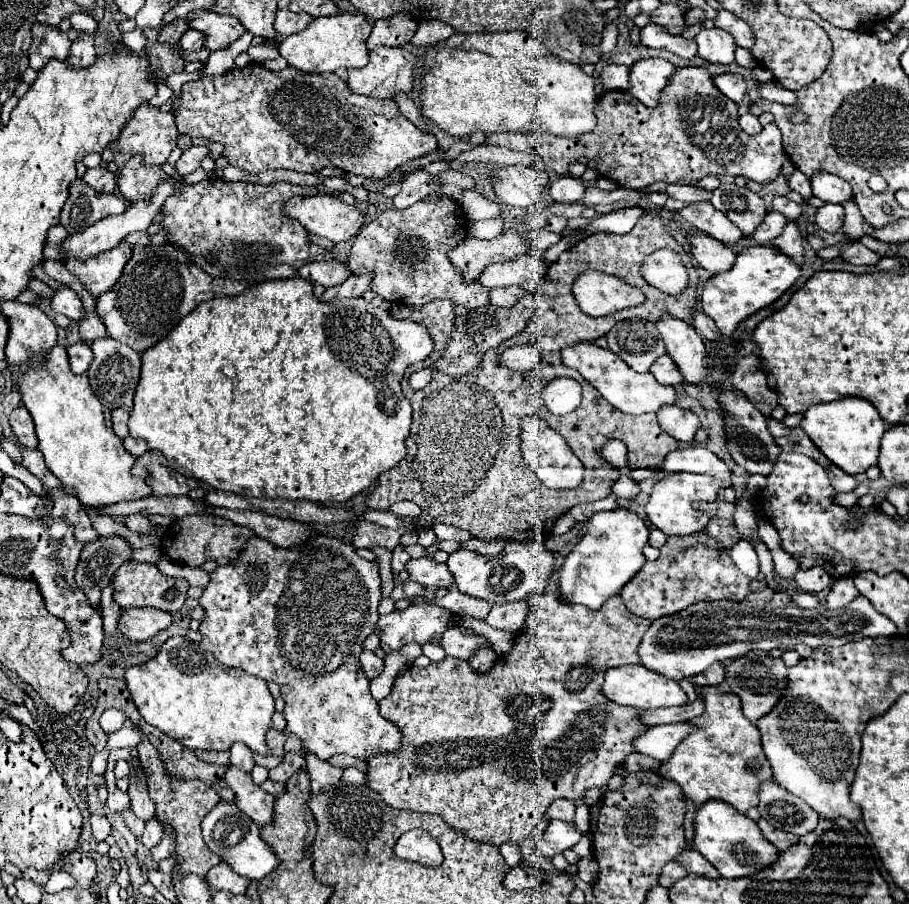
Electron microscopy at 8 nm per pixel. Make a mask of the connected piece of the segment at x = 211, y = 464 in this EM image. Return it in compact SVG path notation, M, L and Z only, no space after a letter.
M287 278L287 280L269 280L269 282L263 282L255 288L251 288L249 292L245 294L239 294L235 298L217 298L217 300L207 300L205 304L199 304L189 316L185 316L179 326L161 342L157 342L153 348L149 348L141 358L143 358L143 366L141 366L141 380L139 380L139 386L137 386L137 392L135 392L135 402L133 402L133 410L131 410L131 418L129 418L129 436L133 438L141 438L147 442L147 446L151 450L157 450L161 454L165 454L165 458L169 460L169 466L185 476L191 476L191 478L197 478L205 484L209 484L211 488L215 490L225 490L225 492L235 492L235 494L245 494L245 492L251 492L253 496L267 496L267 498L289 498L289 500L313 500L313 502L321 502L321 504L329 504L329 502L347 502L349 498L353 498L355 494L367 490L377 478L381 472L385 470L391 470L393 466L399 464L399 460L405 456L407 448L405 448L405 440L409 438L409 428L411 428L411 414L413 414L413 408L409 404L409 400L405 400L405 394L401 392L401 378L407 370L409 364L415 364L419 360L425 360L429 356L429 352L433 350L433 342L429 338L429 332L425 326L413 322L413 320L397 320L393 318L389 312L385 310L379 310L375 306L371 306L369 302L365 302L363 298L345 298L345 300L333 300L333 302L321 302L313 296L313 284L305 278Z

